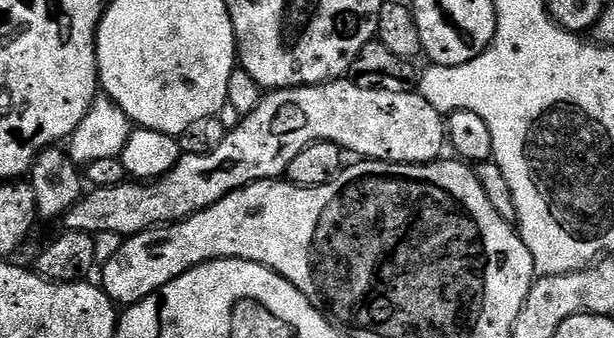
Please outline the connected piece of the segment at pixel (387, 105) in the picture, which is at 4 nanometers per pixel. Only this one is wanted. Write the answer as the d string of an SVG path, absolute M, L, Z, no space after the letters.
M339 80L336 82L325 82L319 86L297 86L296 88L288 88L287 90L271 90L263 93L260 104L256 104L256 108L250 114L245 115L241 119L242 122L235 128L231 134L226 134L207 154L186 154L183 153L176 165L170 169L163 178L156 178L143 184L138 180L123 180L118 186L99 186L91 189L89 192L83 193L82 198L76 205L66 213L64 226L66 230L79 230L85 234L117 234L119 239L125 240L133 234L139 234L145 230L152 230L155 226L168 226L171 222L182 222L188 216L192 216L196 212L200 212L204 208L208 208L212 204L216 204L224 196L228 196L232 192L236 192L240 188L250 186L253 182L269 182L278 180L283 177L288 168L288 164L292 164L292 160L296 160L296 156L300 156L300 152L304 152L304 148L308 148L317 142L335 142L342 147L343 151L350 150L362 160L373 160L376 162L433 162L439 157L438 154L447 145L446 123L444 116L436 108L432 108L432 104L428 104L428 100L424 100L421 94L417 92L388 92L387 90L372 90L365 84L359 84L354 80Z

